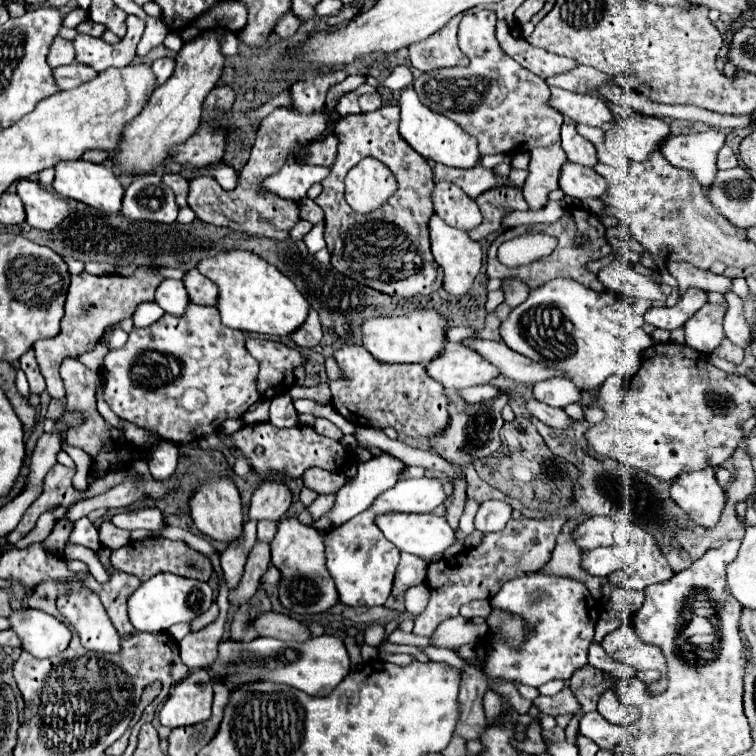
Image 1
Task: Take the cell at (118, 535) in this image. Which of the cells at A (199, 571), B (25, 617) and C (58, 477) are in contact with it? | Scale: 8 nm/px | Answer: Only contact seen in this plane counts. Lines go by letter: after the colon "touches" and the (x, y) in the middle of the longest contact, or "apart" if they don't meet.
A: touches (121, 546)
B: apart
C: apart

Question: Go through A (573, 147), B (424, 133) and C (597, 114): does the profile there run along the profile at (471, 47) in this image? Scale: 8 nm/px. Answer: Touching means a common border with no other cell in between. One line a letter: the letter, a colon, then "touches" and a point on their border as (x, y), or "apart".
A: touches (560, 130)
B: touches (447, 117)
C: touches (554, 107)

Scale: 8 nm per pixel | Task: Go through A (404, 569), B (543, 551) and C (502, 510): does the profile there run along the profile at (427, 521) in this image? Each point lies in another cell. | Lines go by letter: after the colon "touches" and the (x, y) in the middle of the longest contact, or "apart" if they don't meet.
A: touches (415, 555)
B: touches (435, 560)
C: apart

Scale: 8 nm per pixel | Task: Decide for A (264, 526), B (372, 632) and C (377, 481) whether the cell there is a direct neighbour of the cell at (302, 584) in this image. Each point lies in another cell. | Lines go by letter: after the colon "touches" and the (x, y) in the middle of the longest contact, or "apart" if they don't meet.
A: touches (275, 532)
B: apart
C: touches (316, 529)

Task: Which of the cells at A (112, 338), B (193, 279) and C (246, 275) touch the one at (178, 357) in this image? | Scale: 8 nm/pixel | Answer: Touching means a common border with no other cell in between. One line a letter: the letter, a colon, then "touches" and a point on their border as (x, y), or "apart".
A: touches (122, 345)
B: touches (203, 304)
C: touches (223, 322)

